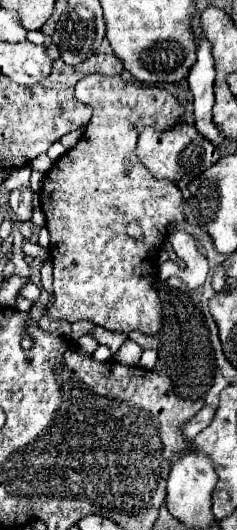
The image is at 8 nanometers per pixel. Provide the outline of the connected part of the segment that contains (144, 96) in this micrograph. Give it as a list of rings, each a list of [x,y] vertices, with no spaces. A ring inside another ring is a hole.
[[[92,74],[90,78],[82,78],[78,84],[76,84],[76,100],[82,102],[82,104],[88,104],[92,108],[92,120],[90,124],[86,126],[80,142],[68,150],[64,156],[60,156],[54,166],[48,170],[48,174],[44,176],[42,180],[42,190],[40,190],[40,204],[42,204],[42,212],[46,216],[46,228],[50,232],[50,260],[54,264],[54,300],[52,304],[48,306],[46,314],[48,318],[52,320],[66,320],[66,322],[78,322],[78,320],[90,320],[110,332],[120,332],[120,334],[128,334],[132,330],[138,330],[142,334],[156,334],[162,326],[162,304],[160,304],[160,294],[158,290],[154,288],[156,280],[158,280],[158,264],[156,264],[156,256],[158,252],[162,250],[162,244],[166,240],[166,234],[168,234],[168,226],[170,224],[178,224],[178,222],[184,222],[186,220],[186,214],[182,210],[182,204],[184,204],[184,196],[180,192],[180,188],[176,184],[170,184],[170,182],[162,182],[162,180],[156,180],[148,168],[138,160],[136,156],[136,142],[138,142],[138,136],[140,132],[146,128],[146,126],[154,126],[156,130],[158,128],[164,128],[164,130],[170,130],[174,128],[176,124],[184,122],[184,108],[182,104],[178,102],[178,98],[174,94],[170,94],[166,88],[158,88],[158,86],[146,86],[146,84],[140,84],[140,82],[126,82],[122,80],[120,76],[112,76],[112,78],[106,78],[106,76],[100,76],[100,74]],[[130,222],[138,222],[140,228],[142,228],[142,238],[136,240],[132,236],[126,234],[126,226]]]

